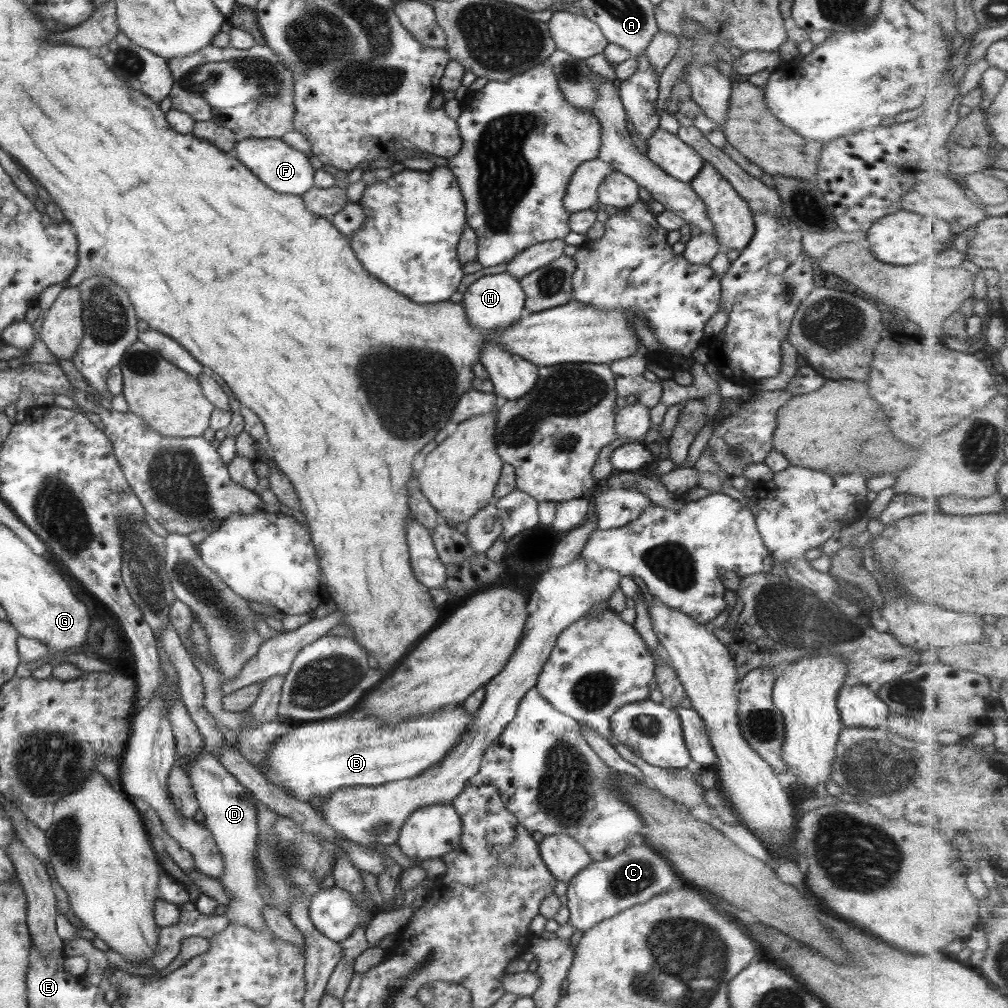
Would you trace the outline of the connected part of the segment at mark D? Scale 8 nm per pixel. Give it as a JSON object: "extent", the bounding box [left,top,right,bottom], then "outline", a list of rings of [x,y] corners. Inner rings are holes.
{"extent":[181,750,268,931],"outline":[[[202,750],[181,766],[190,780],[198,804],[201,824],[209,831],[224,864],[217,882],[227,890],[230,904],[221,907],[228,918],[229,925],[241,925],[254,931],[268,931],[264,925],[260,908],[264,902],[257,895],[255,887],[254,861],[257,838],[257,809],[255,800],[241,783],[229,774],[210,752]]]}

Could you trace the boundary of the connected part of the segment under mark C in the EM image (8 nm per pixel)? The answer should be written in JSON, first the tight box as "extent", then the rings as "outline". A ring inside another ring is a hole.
{"extent":[567,844,683,932],"outline":[[[646,844],[625,848],[620,854],[603,861],[590,861],[567,882],[568,923],[573,930],[585,932],[594,924],[615,916],[618,912],[683,886],[671,866],[653,853]]]}

